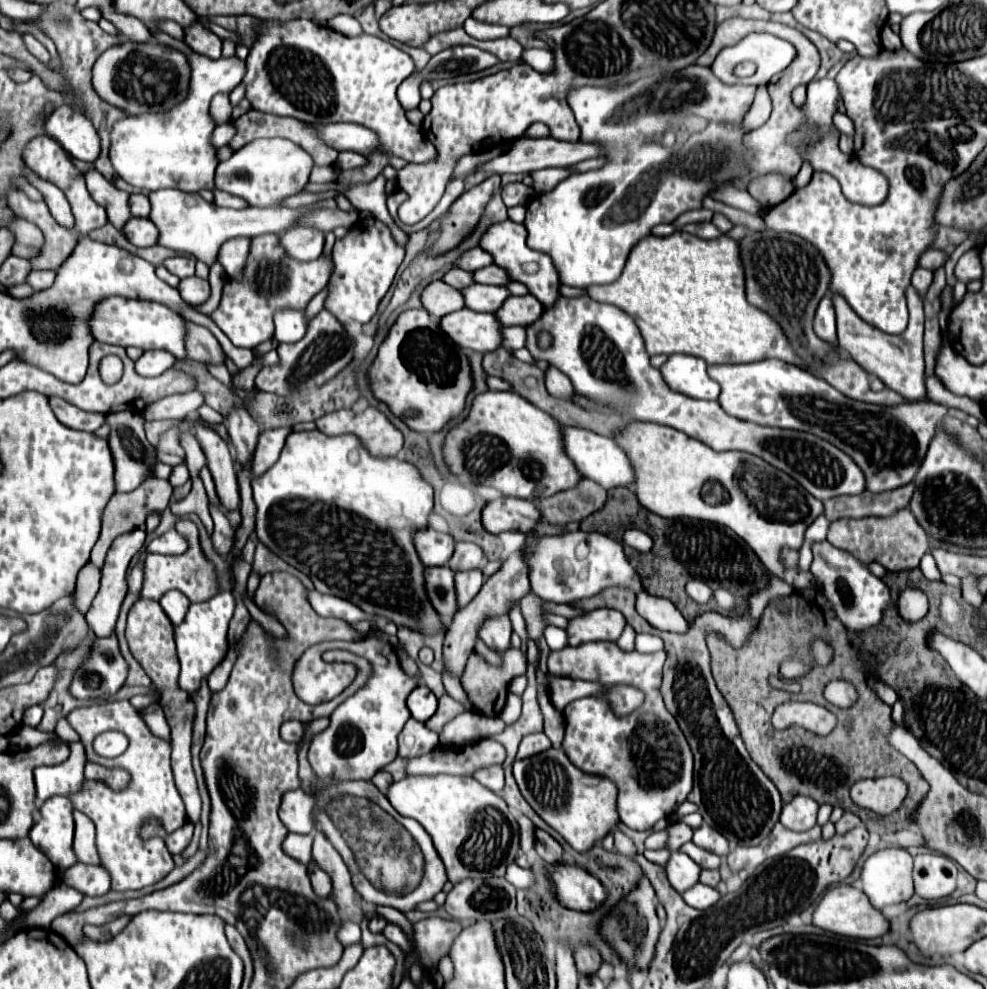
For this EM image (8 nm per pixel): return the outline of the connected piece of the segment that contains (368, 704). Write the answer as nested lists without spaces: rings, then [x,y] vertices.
[[[377,637],[361,641],[327,641],[321,645],[323,649],[347,649],[369,659],[375,675],[363,687],[363,699],[347,699],[331,713],[329,727],[315,735],[309,745],[309,763],[319,781],[329,781],[333,777],[367,781],[397,757],[397,735],[411,717],[405,699],[421,685],[421,677],[407,675],[399,665],[395,649]]]

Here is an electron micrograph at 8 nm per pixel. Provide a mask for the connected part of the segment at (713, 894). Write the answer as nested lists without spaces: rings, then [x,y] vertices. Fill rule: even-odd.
[[[697,883],[695,887],[691,887],[691,891],[683,893],[683,899],[687,905],[691,905],[695,909],[707,909],[707,907],[715,905],[721,899],[721,895],[717,889],[711,889],[703,883]]]

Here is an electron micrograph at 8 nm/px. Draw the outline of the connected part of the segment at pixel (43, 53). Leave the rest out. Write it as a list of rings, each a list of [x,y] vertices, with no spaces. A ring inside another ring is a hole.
[[[23,35],[23,41],[27,43],[27,49],[29,49],[41,63],[47,63],[47,61],[49,61],[49,51],[47,51],[33,35]]]

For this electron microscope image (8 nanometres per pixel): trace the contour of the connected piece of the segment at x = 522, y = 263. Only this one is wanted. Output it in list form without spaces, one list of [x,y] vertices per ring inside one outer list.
[[[505,219],[501,223],[491,225],[485,235],[479,241],[479,247],[483,251],[487,251],[493,257],[493,263],[501,269],[507,271],[507,275],[511,277],[511,281],[519,281],[523,283],[531,295],[535,295],[543,307],[551,307],[551,303],[555,303],[555,299],[559,297],[559,279],[557,279],[557,271],[551,263],[551,259],[545,253],[537,253],[533,249],[527,247],[525,243],[527,239],[527,231],[523,225],[513,223],[511,219]]]

